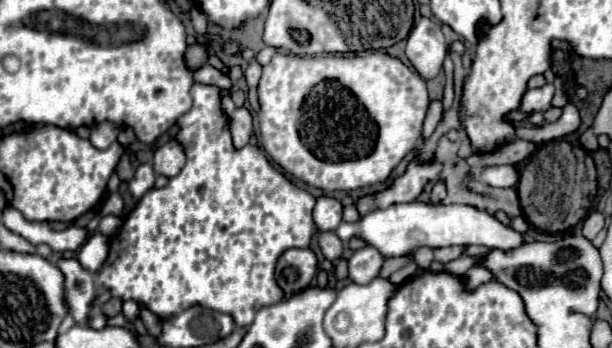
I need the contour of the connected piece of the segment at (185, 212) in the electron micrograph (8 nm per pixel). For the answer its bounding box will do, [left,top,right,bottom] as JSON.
[95,82,315,326]

